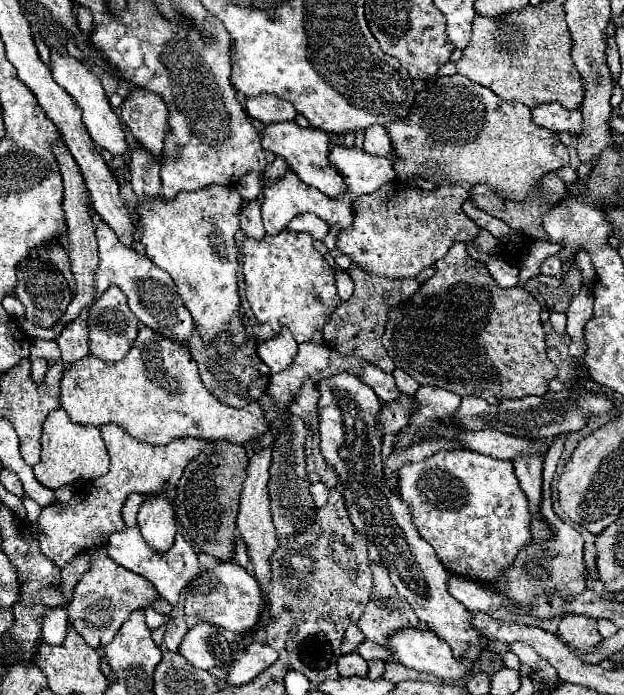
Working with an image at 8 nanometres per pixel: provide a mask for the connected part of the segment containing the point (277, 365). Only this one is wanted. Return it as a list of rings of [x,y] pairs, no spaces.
[[[283,329],[277,337],[257,345],[257,355],[271,369],[271,373],[279,373],[279,371],[287,369],[295,357],[295,353],[297,353],[297,345],[291,337],[291,331],[287,331],[287,329]]]

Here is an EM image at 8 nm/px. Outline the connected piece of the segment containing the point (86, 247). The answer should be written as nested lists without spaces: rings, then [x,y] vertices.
[[[57,139],[55,147],[53,147],[53,155],[59,163],[59,171],[61,171],[61,177],[63,177],[63,213],[65,213],[65,221],[67,221],[67,243],[69,243],[69,259],[71,259],[71,269],[73,269],[73,275],[75,275],[75,281],[77,281],[77,295],[73,297],[73,301],[69,303],[67,311],[61,315],[59,319],[59,327],[67,327],[73,319],[79,317],[81,309],[91,305],[93,299],[95,299],[95,267],[99,265],[99,255],[97,255],[97,239],[95,239],[95,225],[93,225],[93,219],[91,219],[91,199],[87,195],[87,189],[85,189],[85,183],[83,183],[83,177],[81,177],[81,171],[75,163],[75,159],[71,157],[67,145],[63,143],[63,139]]]

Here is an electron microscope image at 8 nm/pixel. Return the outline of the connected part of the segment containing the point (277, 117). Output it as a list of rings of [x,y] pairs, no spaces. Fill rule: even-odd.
[[[257,95],[249,101],[245,101],[245,109],[247,113],[269,125],[269,123],[283,123],[283,121],[293,121],[295,119],[295,107],[275,95]]]

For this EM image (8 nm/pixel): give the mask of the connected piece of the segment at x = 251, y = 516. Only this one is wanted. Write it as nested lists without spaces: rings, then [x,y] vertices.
[[[265,447],[259,453],[253,453],[249,459],[249,467],[247,467],[247,479],[243,483],[243,491],[241,491],[241,507],[239,507],[239,515],[237,515],[237,529],[239,529],[239,537],[241,541],[247,545],[247,555],[253,563],[255,569],[255,579],[263,591],[265,597],[265,607],[263,611],[269,607],[267,595],[271,591],[271,555],[277,549],[277,535],[275,535],[275,527],[271,521],[271,509],[269,509],[269,493],[267,493],[267,481],[269,481],[269,465],[271,465],[271,449]]]

